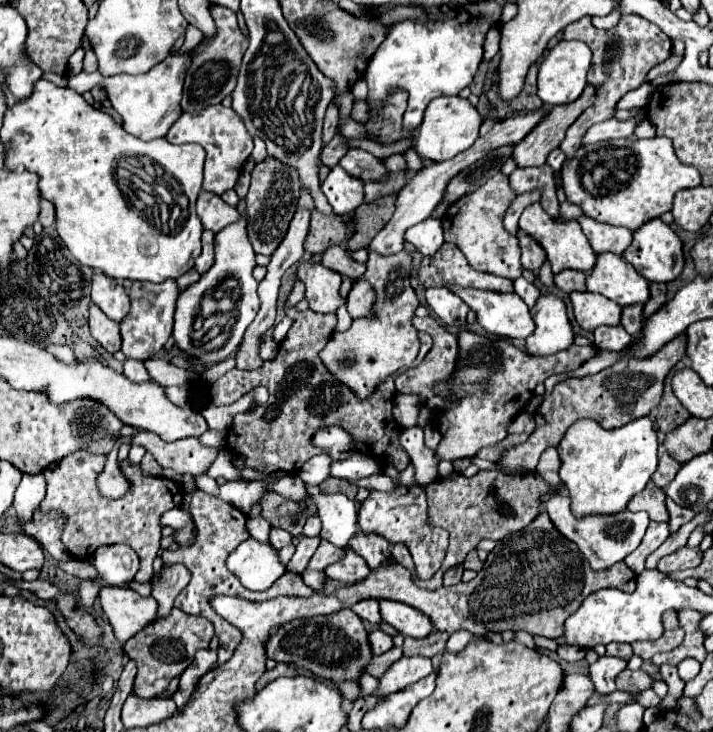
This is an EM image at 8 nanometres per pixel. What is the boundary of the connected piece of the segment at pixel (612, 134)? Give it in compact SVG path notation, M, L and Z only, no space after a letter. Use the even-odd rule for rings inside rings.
M642 107L636 117L630 117L626 121L618 121L612 117L610 121L604 121L604 123L590 127L582 143L598 143L598 141L606 141L606 139L630 137L634 133L634 129L638 127L638 123L644 119L646 119L646 107Z

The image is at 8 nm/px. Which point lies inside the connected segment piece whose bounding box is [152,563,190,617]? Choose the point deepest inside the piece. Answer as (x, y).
(174, 578)

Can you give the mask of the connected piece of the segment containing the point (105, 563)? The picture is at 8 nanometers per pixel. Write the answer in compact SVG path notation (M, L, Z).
M128 545L102 547L94 553L90 561L98 569L98 573L104 577L104 581L116 587L126 585L130 579L134 579L140 565L138 555Z

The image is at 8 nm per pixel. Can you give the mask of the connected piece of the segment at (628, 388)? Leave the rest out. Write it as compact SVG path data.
M680 335L674 341L670 341L668 345L664 345L652 357L622 359L616 365L612 365L596 375L588 375L582 379L570 377L570 379L556 383L550 397L546 397L544 403L540 405L540 411L536 411L536 429L528 437L528 441L502 449L502 455L498 459L502 473L512 475L518 469L534 471L540 455L548 447L558 447L566 429L572 423L576 423L578 419L594 419L604 429L616 429L616 427L624 427L626 423L630 423L634 419L650 415L662 399L666 375L684 355L686 355L686 337Z

